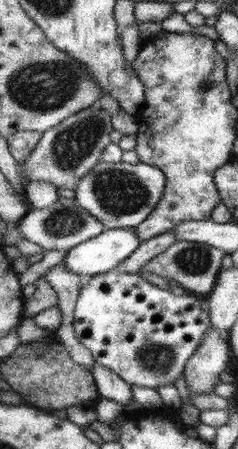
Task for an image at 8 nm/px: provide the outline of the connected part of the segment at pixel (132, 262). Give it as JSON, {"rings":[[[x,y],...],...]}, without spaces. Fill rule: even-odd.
{"rings":[[[171,231],[140,241],[136,250],[127,259],[124,259],[120,266],[124,268],[124,273],[138,275],[138,268],[142,268],[151,257],[164,252],[174,241],[176,241],[176,238],[174,238]]]}

